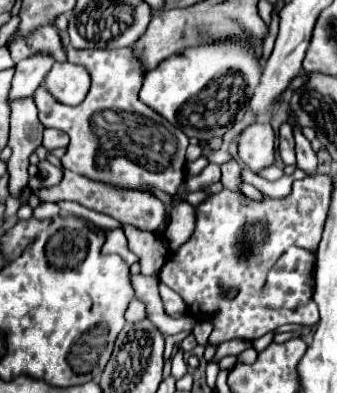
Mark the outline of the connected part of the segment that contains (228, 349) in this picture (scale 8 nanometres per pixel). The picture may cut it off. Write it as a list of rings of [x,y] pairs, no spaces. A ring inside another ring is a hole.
[[[231,339],[231,341],[225,341],[225,343],[217,345],[217,353],[215,353],[215,357],[213,357],[211,361],[215,363],[215,361],[227,357],[227,355],[235,355],[235,353],[239,355],[245,347],[251,347],[251,341],[243,341],[243,339]]]

